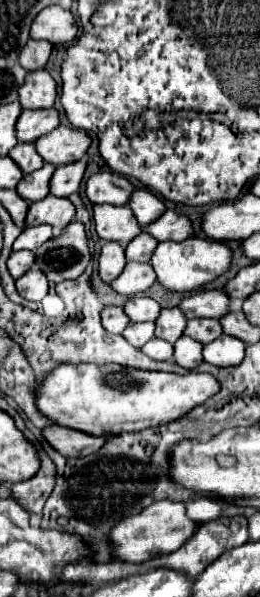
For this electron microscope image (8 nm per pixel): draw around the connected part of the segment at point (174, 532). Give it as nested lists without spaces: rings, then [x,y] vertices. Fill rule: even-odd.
[[[157,501],[143,509],[137,515],[121,519],[113,531],[111,531],[111,549],[113,555],[121,561],[129,563],[145,563],[147,559],[153,559],[157,555],[165,555],[171,551],[177,551],[191,535],[195,533],[197,523],[187,515],[185,503],[175,503],[175,501]]]

